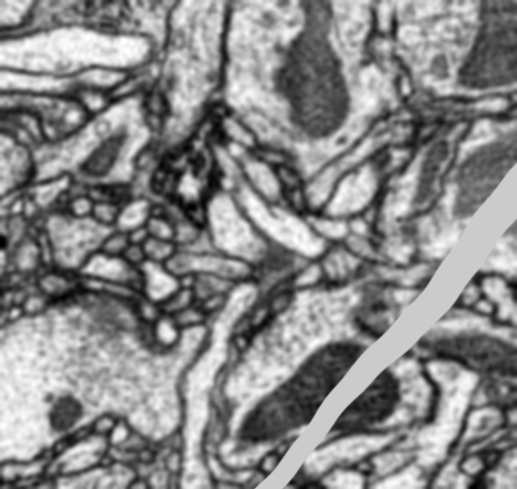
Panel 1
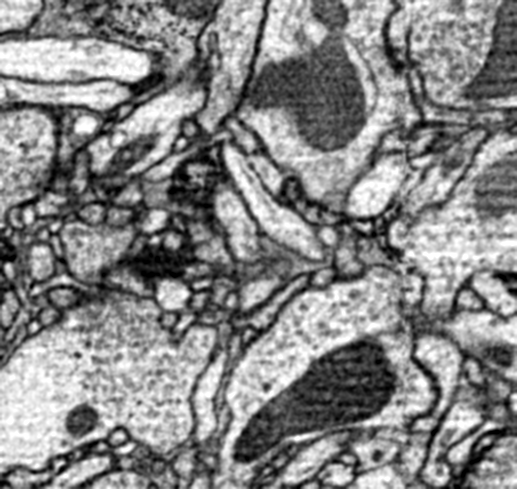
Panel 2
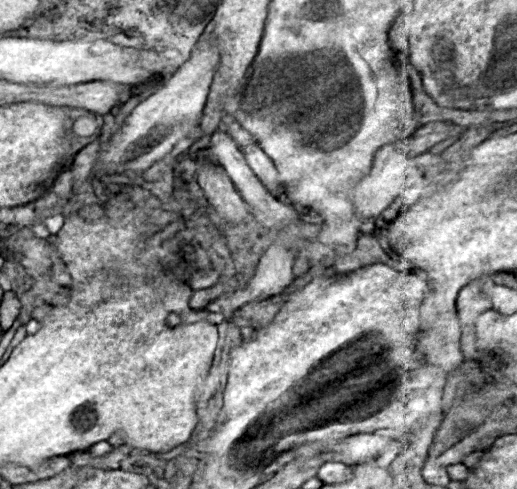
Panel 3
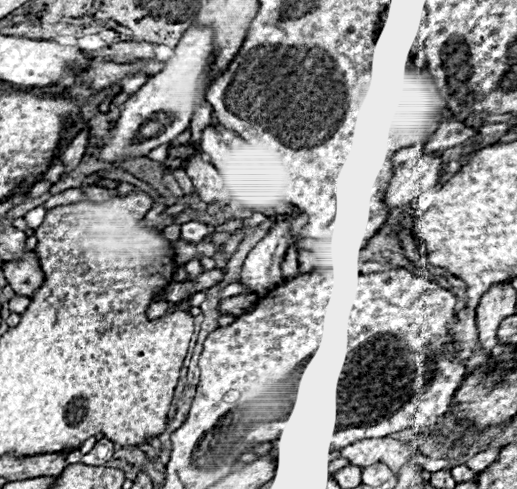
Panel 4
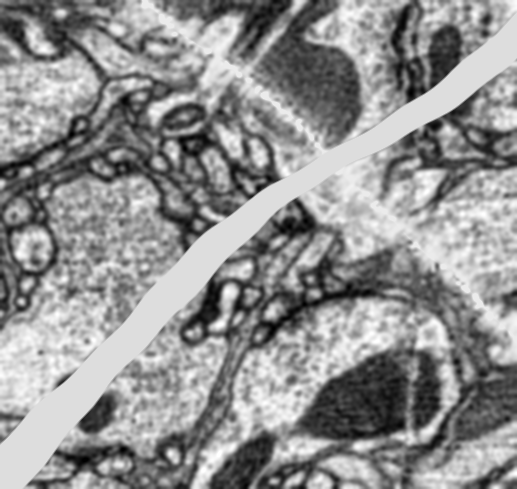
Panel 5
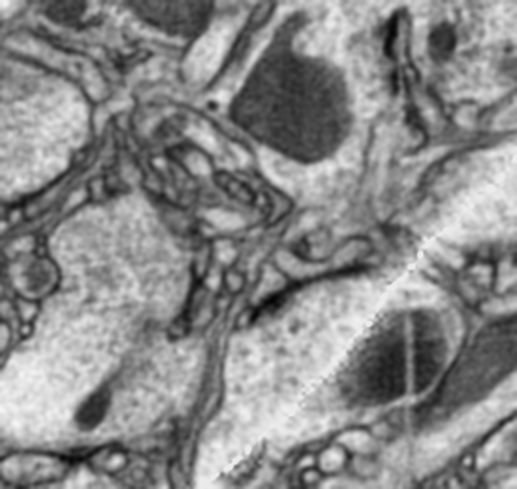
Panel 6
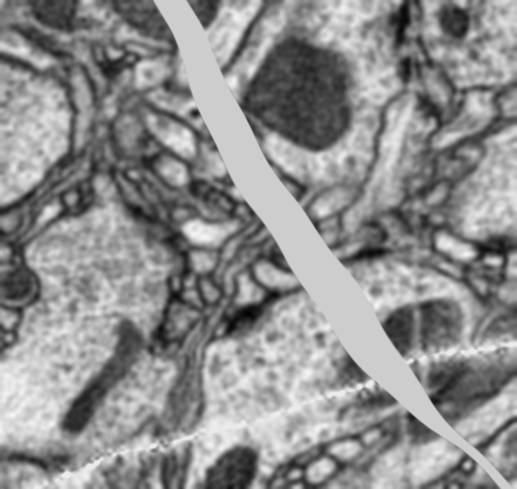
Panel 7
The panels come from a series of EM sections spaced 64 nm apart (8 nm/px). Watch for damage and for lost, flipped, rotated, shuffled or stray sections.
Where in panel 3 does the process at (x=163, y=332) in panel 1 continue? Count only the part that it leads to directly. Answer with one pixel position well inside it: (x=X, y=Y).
(x=176, y=299)

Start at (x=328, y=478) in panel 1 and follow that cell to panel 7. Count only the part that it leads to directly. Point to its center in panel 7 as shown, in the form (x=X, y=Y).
(x=317, y=471)

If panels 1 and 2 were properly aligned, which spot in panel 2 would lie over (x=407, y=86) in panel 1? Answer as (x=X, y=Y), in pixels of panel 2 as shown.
(x=421, y=96)

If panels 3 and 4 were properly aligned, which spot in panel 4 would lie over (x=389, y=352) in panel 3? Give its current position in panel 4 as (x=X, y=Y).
(x=403, y=356)

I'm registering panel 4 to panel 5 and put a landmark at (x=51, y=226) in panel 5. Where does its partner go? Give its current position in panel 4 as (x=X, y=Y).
(x=39, y=248)

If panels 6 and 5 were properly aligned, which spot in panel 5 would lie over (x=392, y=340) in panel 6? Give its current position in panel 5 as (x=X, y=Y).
(x=395, y=374)

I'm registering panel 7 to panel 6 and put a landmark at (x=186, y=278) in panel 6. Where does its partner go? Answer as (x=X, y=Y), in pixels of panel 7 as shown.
(x=162, y=290)

